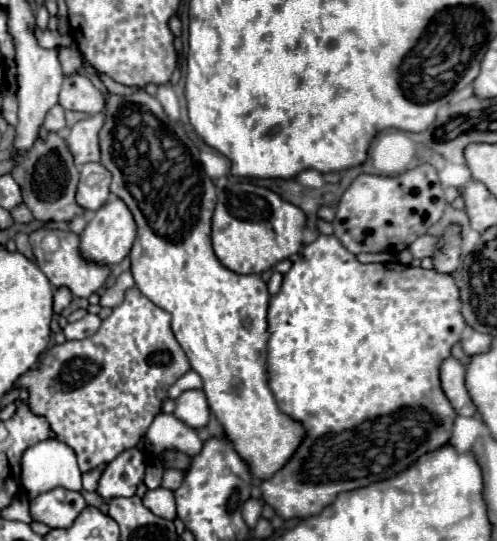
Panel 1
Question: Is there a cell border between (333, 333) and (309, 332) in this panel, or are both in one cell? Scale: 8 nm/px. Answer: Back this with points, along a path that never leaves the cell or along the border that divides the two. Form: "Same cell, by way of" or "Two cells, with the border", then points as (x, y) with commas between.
Same cell, by way of (321, 337)

